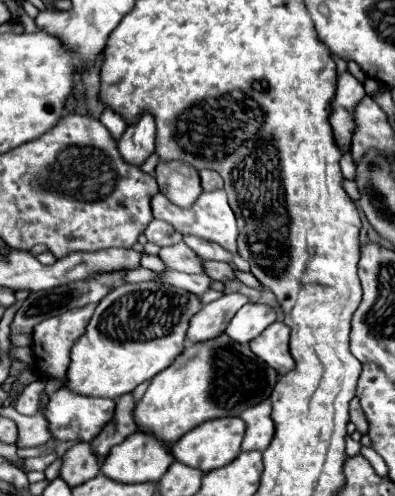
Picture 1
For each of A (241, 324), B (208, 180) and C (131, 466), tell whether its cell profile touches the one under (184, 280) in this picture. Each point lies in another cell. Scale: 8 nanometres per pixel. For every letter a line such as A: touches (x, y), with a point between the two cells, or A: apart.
A: apart
B: apart
C: apart

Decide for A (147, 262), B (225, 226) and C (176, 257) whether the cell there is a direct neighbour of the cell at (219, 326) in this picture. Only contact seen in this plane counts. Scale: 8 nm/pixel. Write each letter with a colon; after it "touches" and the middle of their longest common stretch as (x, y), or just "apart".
A: apart
B: apart
C: apart

